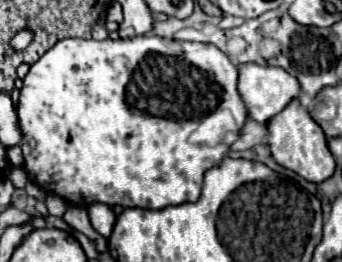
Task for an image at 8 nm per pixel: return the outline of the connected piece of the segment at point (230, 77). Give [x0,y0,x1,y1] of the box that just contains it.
[17,36,247,210]

